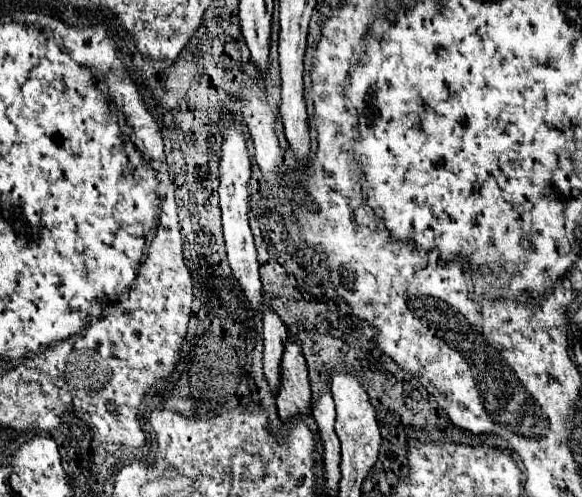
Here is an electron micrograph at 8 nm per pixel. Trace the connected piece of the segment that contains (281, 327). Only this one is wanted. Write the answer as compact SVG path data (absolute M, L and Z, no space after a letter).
M267 308L263 312L263 338L265 338L263 370L273 390L279 388L279 362L281 362L287 336L289 336L287 326L279 318L279 314L275 314L273 308Z

